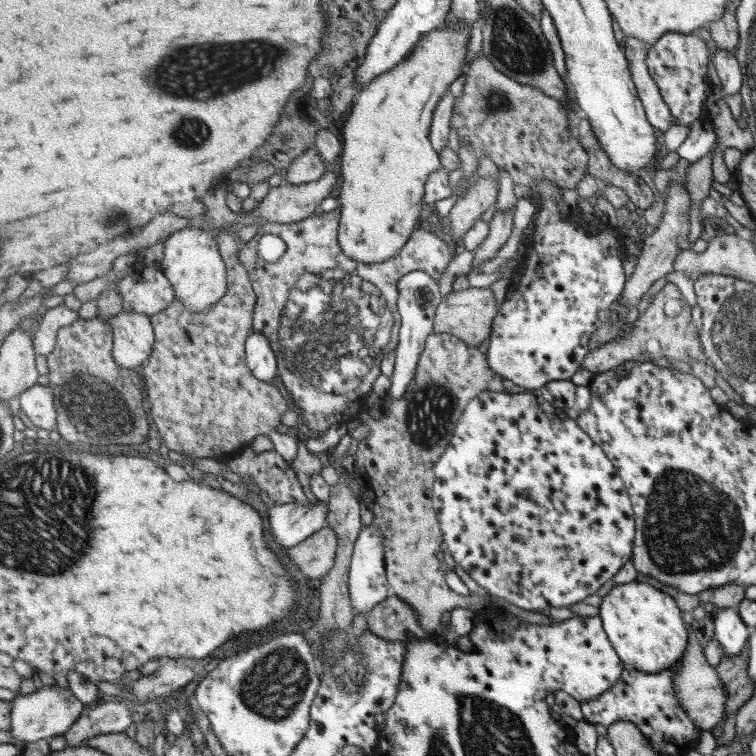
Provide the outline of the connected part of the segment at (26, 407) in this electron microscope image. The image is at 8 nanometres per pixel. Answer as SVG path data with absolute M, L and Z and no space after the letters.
M36 384L19 396L20 410L38 427L57 430L57 410L52 387Z

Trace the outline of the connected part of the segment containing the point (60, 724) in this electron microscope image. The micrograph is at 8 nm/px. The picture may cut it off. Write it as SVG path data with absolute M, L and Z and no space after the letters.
M57 684L43 686L29 694L21 694L12 702L11 733L23 745L38 740L64 736L69 728L79 720L84 712L83 702L73 694L73 690L61 688Z

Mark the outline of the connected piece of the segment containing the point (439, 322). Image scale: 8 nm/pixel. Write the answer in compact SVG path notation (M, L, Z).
M469 288L462 292L450 292L446 300L439 304L434 322L435 333L448 332L467 342L469 346L479 346L492 335L493 320L500 314L502 304L491 288Z

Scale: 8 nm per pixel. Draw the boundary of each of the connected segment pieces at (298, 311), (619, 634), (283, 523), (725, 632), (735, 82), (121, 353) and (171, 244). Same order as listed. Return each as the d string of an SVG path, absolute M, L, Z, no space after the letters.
M341 206L321 216L309 216L300 222L279 224L264 222L258 237L273 234L281 236L287 244L285 255L269 264L256 250L256 241L240 250L240 261L251 273L258 297L253 320L253 332L265 333L278 356L279 376L293 401L305 415L305 424L312 436L322 436L333 425L345 424L361 418L367 394L375 378L382 373L381 363L392 348L398 346L400 311L398 296L400 280L409 272L425 271L437 282L455 260L458 250L439 231L425 226L413 232L409 242L397 256L387 262L365 264L349 258L340 242Z
M636 580L625 584L615 583L603 595L604 599L601 603L599 616L604 621L608 641L611 642L617 657L620 658L625 667L637 669L637 671L644 673L656 673L677 661L681 661L683 650L686 647L687 625L681 620L681 611L677 608L676 602L671 596Z
M311 498L309 502L275 504L268 509L269 531L280 546L290 549L327 527L329 503Z
M731 607L717 609L713 622L713 638L721 646L722 658L736 656L748 640L747 626L741 622L737 611Z
M717 48L711 55L711 59L715 74L717 74L719 84L721 84L722 96L737 94L742 83L742 76L735 56L729 54L727 50Z
M122 310L108 320L114 328L113 356L129 370L143 368L155 348L156 334L150 316Z
M190 226L175 232L166 240L160 270L175 288L176 299L182 300L191 311L209 311L228 293L228 266L221 254L217 231Z

